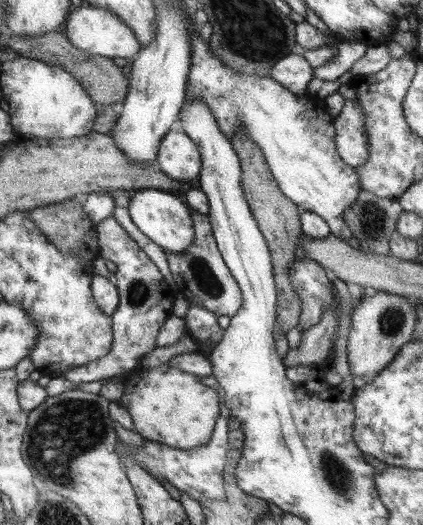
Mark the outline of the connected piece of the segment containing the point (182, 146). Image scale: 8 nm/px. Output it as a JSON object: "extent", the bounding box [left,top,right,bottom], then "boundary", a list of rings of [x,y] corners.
{"extent":[156,131,202,182],"boundary":[[[168,131],[160,141],[156,162],[170,178],[194,182],[202,168],[200,151],[185,133]]]}

